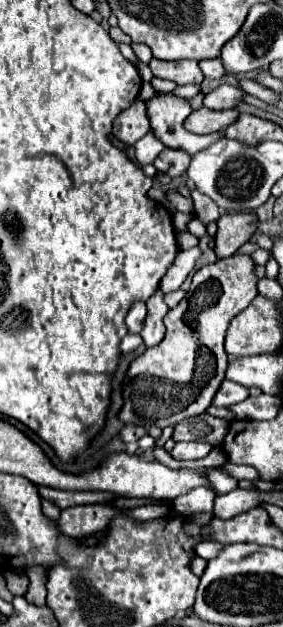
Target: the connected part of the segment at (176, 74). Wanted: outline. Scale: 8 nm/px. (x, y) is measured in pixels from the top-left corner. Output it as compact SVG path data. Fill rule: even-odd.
M153 58L149 62L153 76L173 80L175 84L201 84L203 72L199 70L197 60L177 60L177 62L163 62Z

